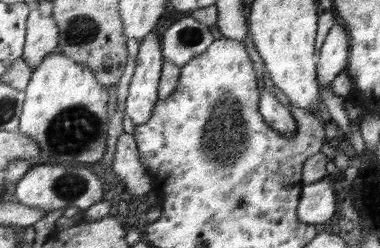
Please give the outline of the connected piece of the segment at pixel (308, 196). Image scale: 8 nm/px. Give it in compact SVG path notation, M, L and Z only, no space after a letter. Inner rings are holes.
M322 178L312 182L312 184L305 184L304 192L300 192L299 221L313 224L317 227L322 222L328 222L332 218L332 214L335 213L335 202L336 197L329 181Z

